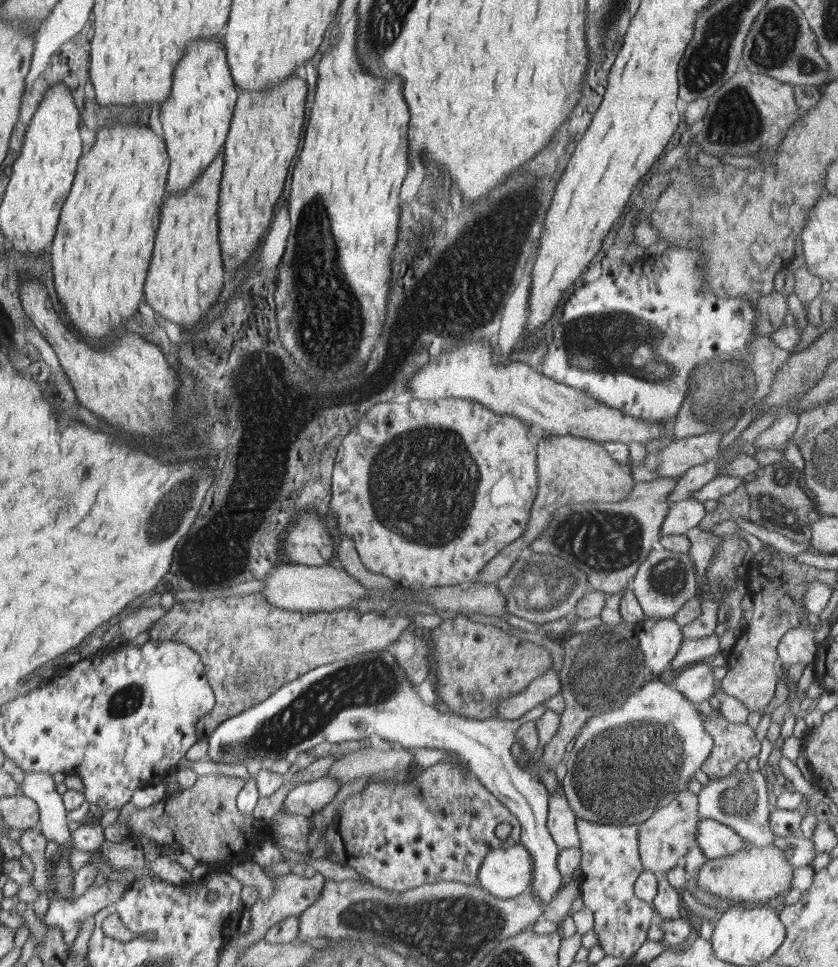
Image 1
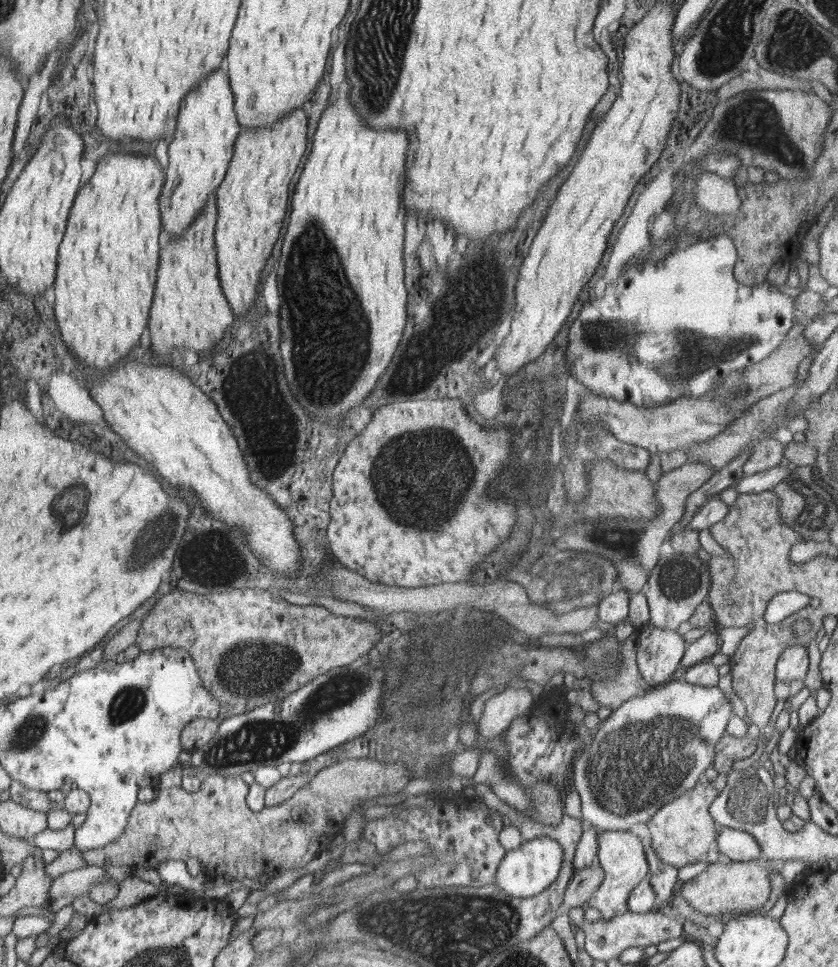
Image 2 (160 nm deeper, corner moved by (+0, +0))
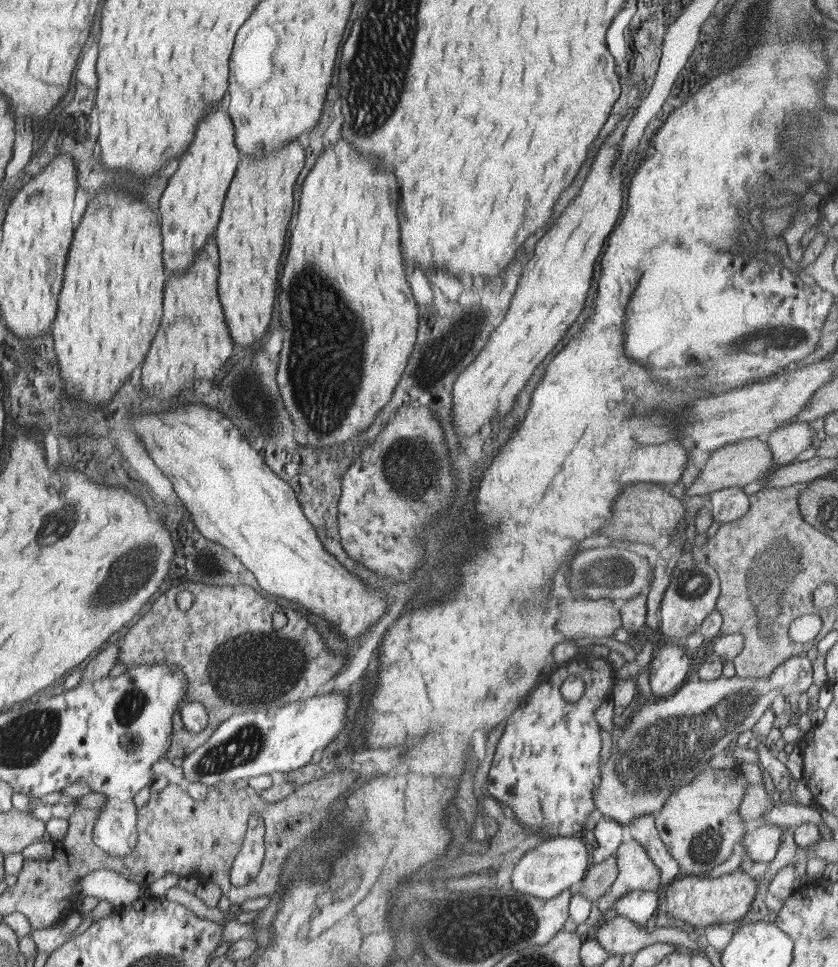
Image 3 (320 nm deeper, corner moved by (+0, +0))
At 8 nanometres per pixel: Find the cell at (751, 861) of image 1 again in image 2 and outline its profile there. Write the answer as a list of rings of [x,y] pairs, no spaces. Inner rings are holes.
[[[719,860],[710,863],[707,870],[679,884],[680,894],[687,904],[694,910],[712,916],[726,918],[730,915],[747,914],[756,912],[766,904],[770,895],[770,873],[758,863],[757,860],[734,861]]]

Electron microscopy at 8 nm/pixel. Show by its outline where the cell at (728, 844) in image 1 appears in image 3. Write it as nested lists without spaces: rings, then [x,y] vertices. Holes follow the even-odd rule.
[[[776,824],[753,825],[747,827],[747,833],[743,834],[741,842],[747,850],[750,859],[757,863],[771,863],[778,854],[780,842],[782,842],[783,828]]]

